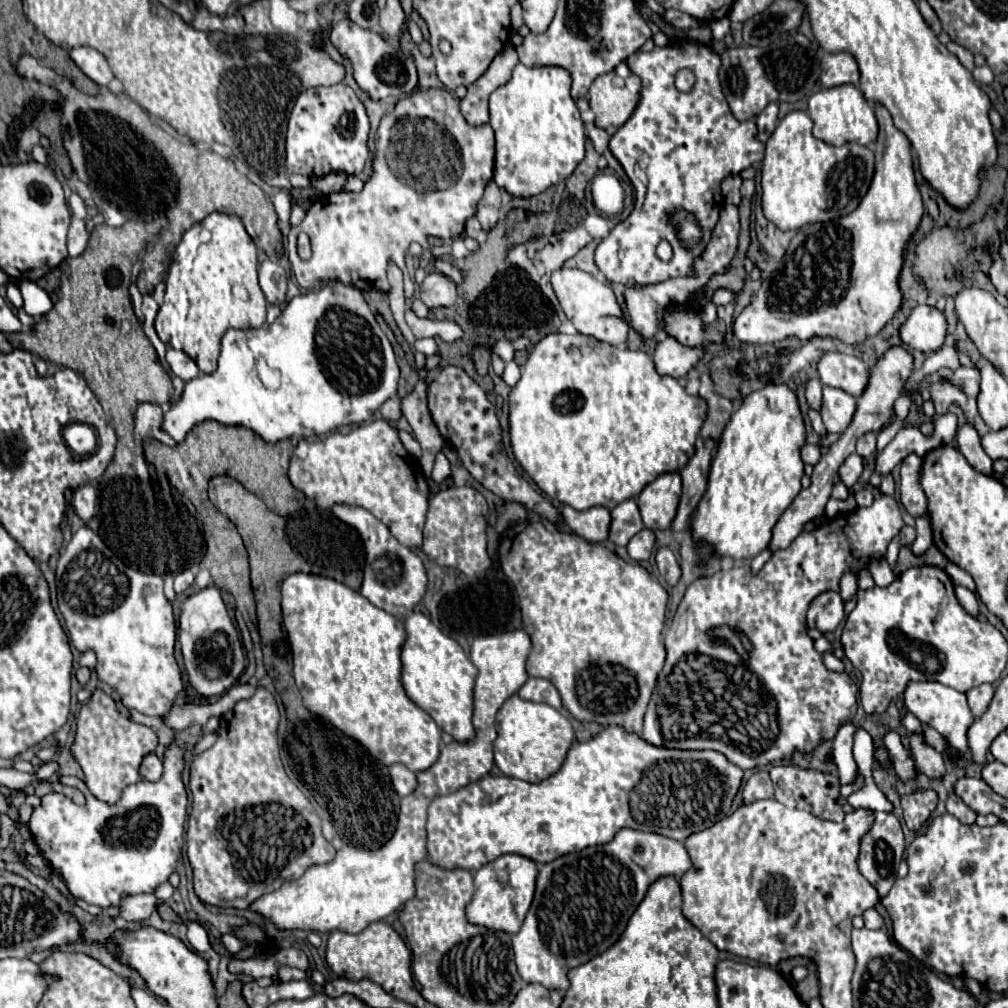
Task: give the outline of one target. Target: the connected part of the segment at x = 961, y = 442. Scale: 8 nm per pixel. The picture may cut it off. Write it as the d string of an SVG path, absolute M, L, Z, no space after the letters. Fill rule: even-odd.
M964 423L960 429L958 429L958 435L956 435L956 441L958 441L958 449L960 453L968 459L968 463L980 471L980 473L986 473L986 475L992 475L992 459L984 453L982 449L982 443L980 443L980 435L978 431L974 429L972 423Z

